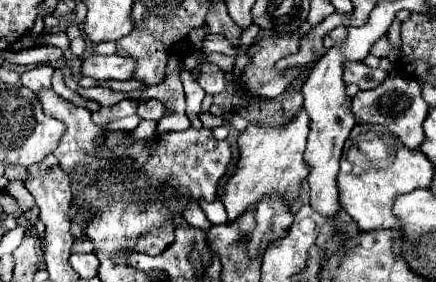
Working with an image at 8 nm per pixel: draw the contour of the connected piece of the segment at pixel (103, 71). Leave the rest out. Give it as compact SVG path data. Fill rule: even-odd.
M117 54L89 56L81 64L81 76L89 76L95 80L129 80L133 70L135 70L135 60Z

